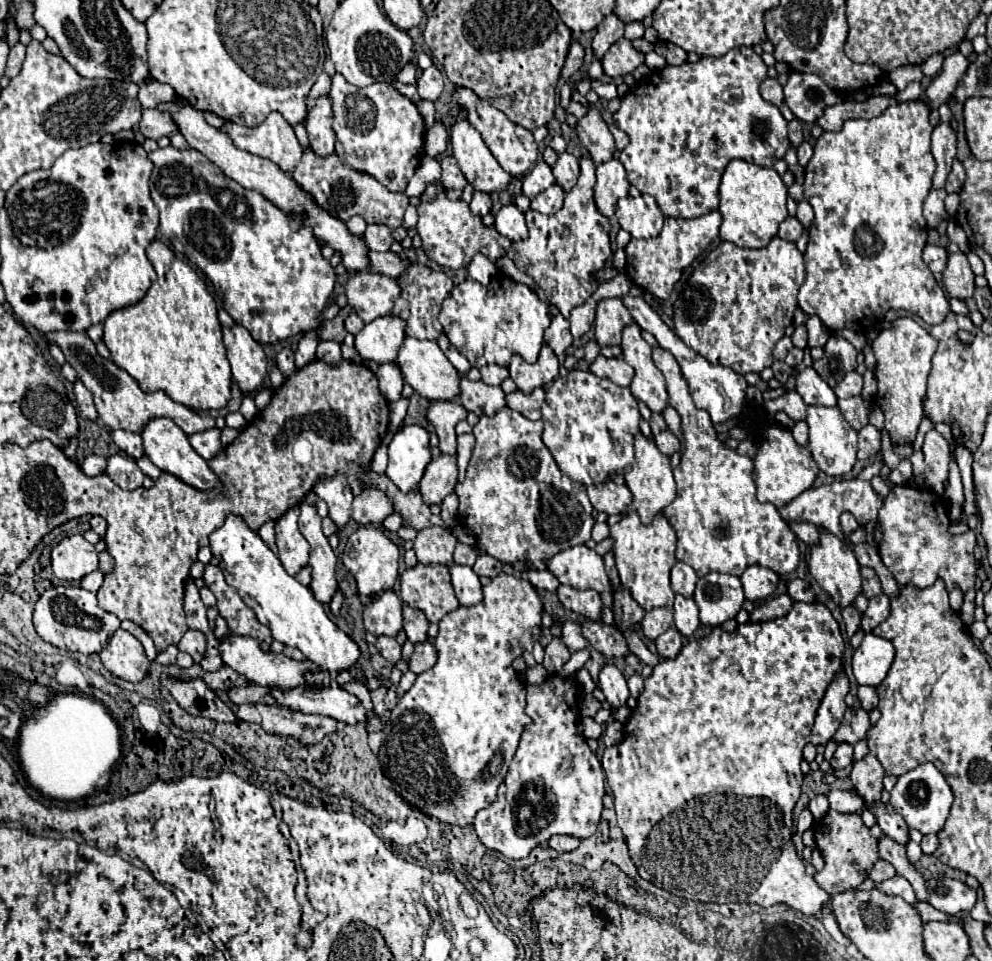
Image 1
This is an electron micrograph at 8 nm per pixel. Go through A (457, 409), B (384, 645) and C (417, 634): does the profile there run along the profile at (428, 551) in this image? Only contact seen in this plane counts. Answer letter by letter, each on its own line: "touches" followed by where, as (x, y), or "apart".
A: apart
B: apart
C: apart

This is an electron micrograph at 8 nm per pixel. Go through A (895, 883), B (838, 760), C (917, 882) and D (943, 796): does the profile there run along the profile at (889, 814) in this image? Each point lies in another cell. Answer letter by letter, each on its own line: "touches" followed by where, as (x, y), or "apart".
A: apart
B: apart
C: touches (894, 840)
D: touches (900, 815)

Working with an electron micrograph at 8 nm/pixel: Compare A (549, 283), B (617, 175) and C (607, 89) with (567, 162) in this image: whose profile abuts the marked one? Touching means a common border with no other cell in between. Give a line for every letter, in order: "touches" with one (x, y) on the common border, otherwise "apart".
A: touches (579, 170)
B: apart
C: apart

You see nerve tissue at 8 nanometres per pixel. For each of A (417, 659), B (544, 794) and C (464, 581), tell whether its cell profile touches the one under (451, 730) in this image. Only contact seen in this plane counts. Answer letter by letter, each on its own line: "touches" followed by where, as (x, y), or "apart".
A: touches (436, 660)
B: touches (512, 756)
C: touches (477, 603)

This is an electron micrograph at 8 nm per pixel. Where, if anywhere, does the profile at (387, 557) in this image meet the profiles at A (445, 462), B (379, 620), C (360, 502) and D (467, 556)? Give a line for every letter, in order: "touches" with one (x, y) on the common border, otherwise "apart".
A: apart
B: touches (378, 594)
C: touches (370, 524)
D: apart

